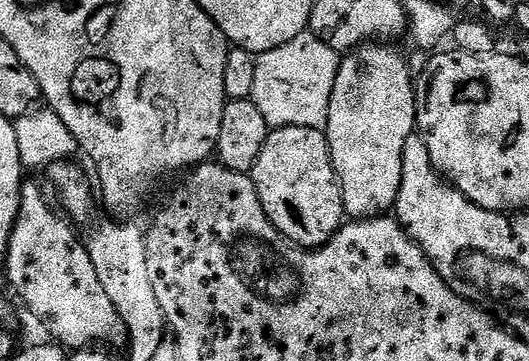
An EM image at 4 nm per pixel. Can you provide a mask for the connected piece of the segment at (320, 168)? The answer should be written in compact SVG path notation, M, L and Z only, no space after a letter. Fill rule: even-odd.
M285 127L272 129L267 137L265 147L249 174L257 187L257 195L261 199L261 207L265 207L265 215L277 227L281 236L287 238L301 249L319 249L327 244L339 232L345 221L343 196L339 186L339 176L331 162L331 152L327 146L327 135L322 129L309 127Z

